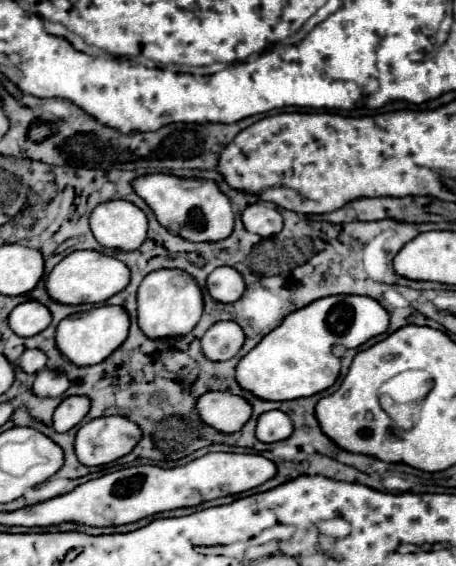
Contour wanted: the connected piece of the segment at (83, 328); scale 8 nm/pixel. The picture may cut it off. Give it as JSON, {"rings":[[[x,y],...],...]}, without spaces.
{"rings":[[[113,305],[93,307],[89,311],[63,319],[57,325],[55,345],[57,345],[59,353],[65,359],[69,359],[73,365],[87,367],[87,365],[95,365],[95,363],[101,363],[103,359],[107,359],[107,355],[111,355],[123,343],[123,339],[127,339],[127,327],[129,327],[127,313],[119,311],[119,307],[113,307]]]}

